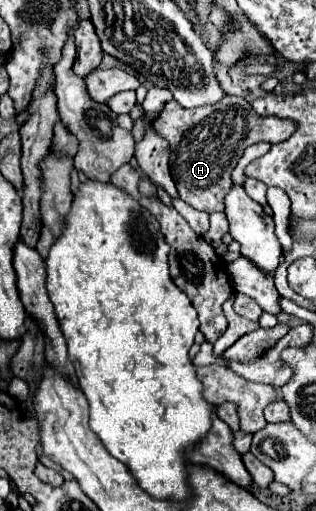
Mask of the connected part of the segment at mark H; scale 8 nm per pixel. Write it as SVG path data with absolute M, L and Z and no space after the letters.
M225 94L225 98L217 104L191 108L187 134L185 124L181 126L181 112L185 110L187 108L179 106L177 100L171 100L155 118L153 126L169 142L171 176L177 184L179 198L203 212L217 212L225 208L223 200L233 186L231 172L235 170L247 146L257 142L283 142L297 130L297 124L293 120L277 116L259 116L247 100L233 94Z

